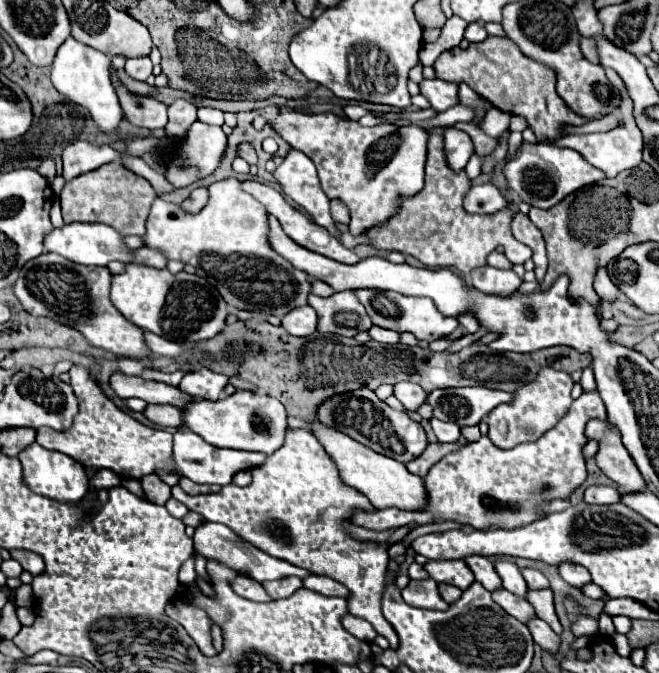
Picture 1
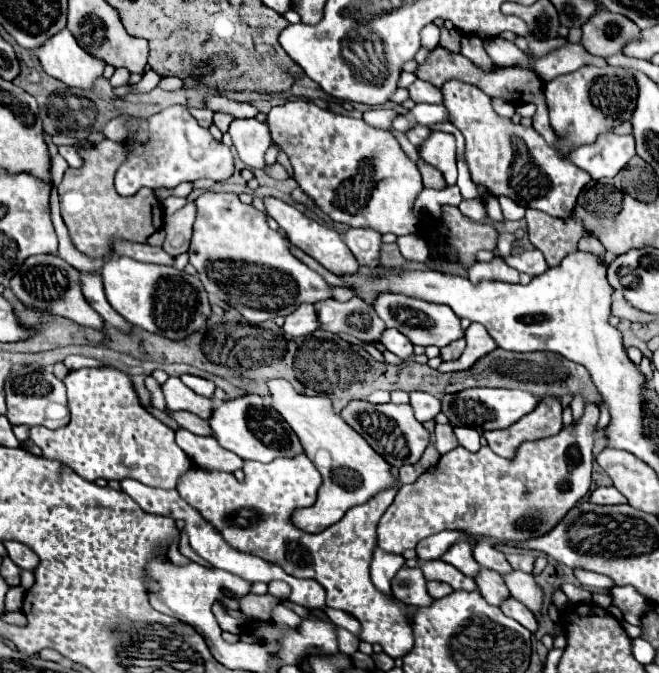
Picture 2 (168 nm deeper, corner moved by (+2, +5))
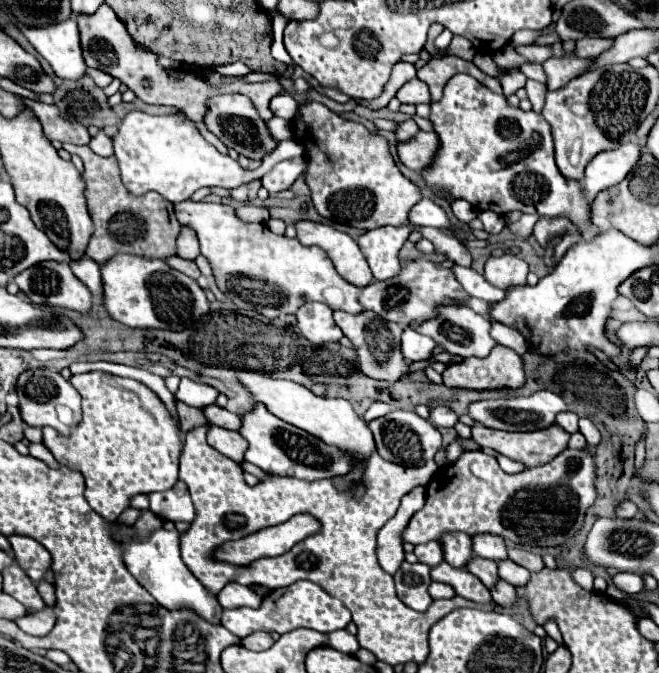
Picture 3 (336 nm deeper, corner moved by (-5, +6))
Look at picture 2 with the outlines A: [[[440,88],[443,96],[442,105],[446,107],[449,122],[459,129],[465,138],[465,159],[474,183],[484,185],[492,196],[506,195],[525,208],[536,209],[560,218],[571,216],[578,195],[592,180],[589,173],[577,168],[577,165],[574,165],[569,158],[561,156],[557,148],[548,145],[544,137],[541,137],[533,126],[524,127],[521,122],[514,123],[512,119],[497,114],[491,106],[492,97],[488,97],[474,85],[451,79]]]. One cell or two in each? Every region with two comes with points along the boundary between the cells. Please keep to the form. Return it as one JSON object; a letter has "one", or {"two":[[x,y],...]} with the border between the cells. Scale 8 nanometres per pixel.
{"A":"one"}

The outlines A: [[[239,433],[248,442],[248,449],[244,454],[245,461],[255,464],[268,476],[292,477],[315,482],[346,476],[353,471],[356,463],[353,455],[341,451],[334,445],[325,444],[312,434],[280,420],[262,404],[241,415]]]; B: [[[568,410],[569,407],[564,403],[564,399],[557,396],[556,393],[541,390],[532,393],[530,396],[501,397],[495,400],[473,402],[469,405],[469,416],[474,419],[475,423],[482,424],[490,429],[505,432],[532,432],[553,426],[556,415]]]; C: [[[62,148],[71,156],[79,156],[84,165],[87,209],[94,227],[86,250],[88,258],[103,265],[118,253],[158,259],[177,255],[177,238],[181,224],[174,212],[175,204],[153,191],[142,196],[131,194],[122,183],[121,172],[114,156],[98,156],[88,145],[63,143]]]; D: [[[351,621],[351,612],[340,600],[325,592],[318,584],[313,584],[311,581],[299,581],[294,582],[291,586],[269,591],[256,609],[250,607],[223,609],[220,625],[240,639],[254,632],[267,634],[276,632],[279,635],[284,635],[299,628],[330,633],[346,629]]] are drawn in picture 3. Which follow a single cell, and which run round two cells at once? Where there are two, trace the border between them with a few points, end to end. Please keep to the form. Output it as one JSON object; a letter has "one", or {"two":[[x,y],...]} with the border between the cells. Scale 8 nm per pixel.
{"A":"one","B":"one","C":"one","D":"one"}

